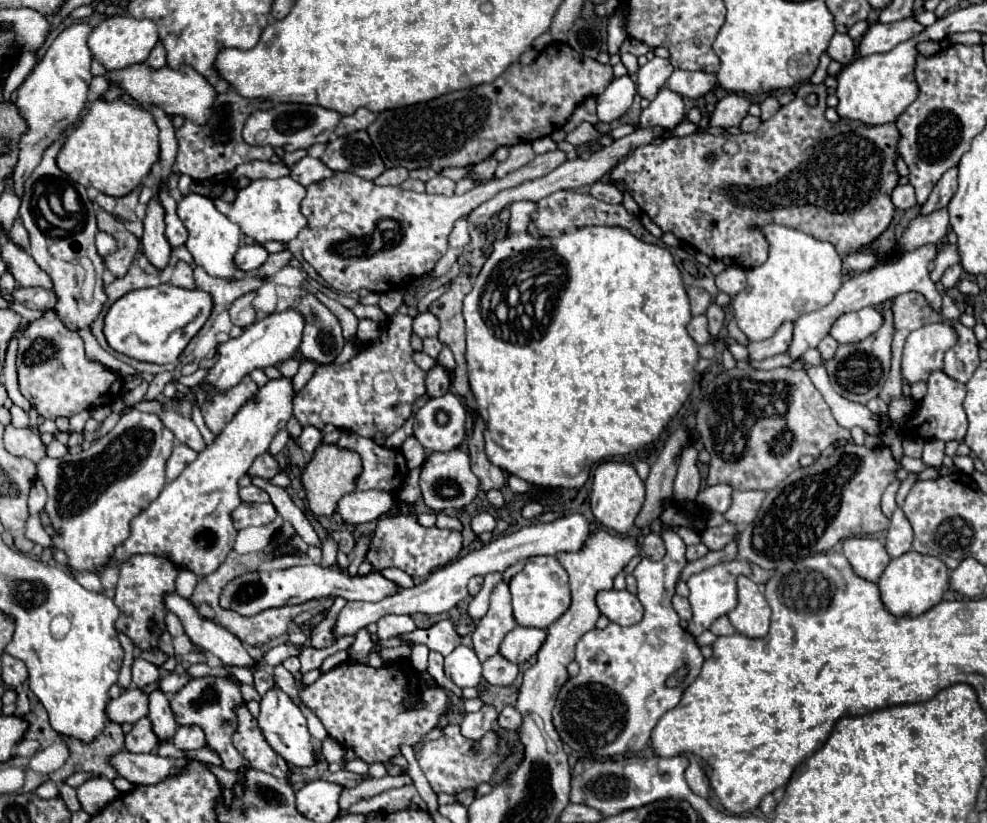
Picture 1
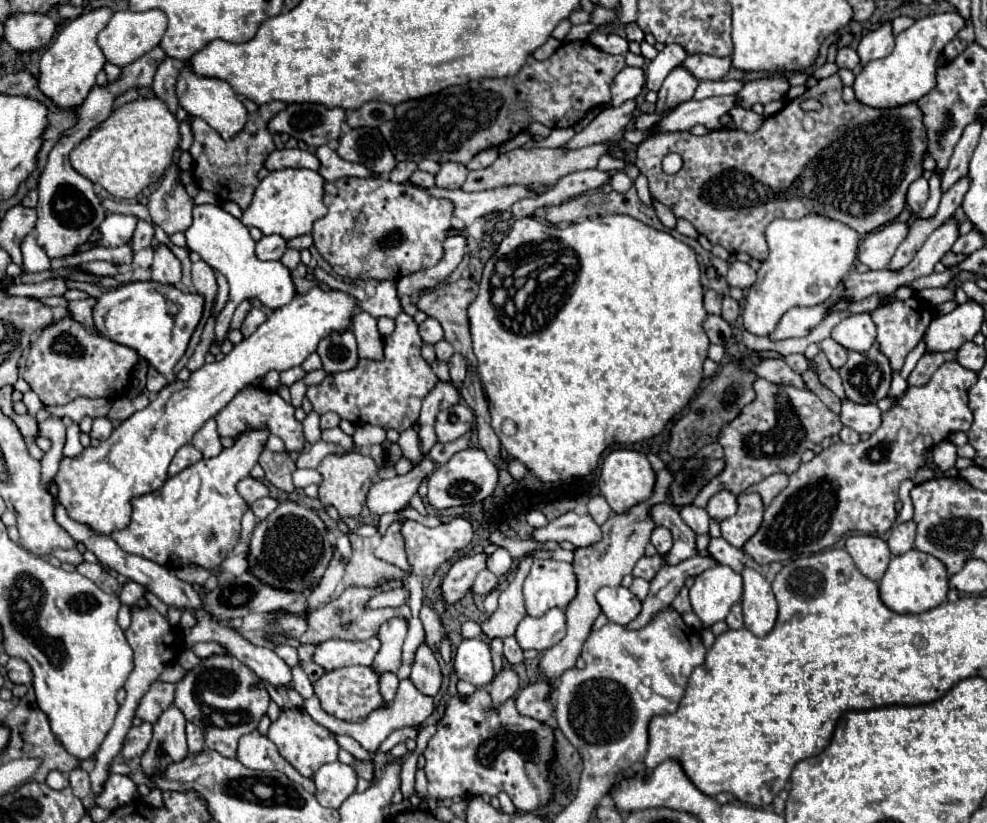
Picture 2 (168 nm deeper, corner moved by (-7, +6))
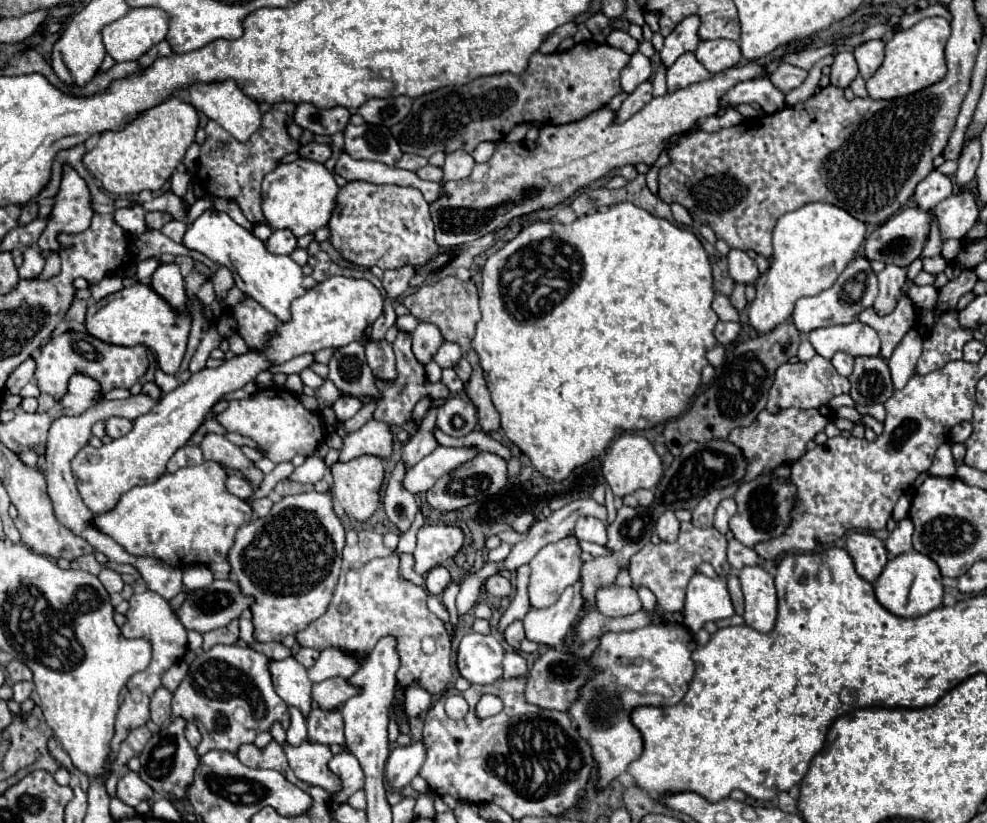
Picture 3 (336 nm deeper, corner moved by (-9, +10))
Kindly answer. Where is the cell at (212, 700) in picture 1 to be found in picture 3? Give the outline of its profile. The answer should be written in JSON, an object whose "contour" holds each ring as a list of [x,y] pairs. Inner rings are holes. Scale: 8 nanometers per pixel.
{"contour":[[[215,645],[203,655],[195,657],[189,665],[187,677],[181,681],[171,701],[173,717],[195,721],[201,731],[201,743],[197,755],[205,755],[211,749],[237,753],[245,743],[253,743],[261,731],[269,731],[273,723],[289,727],[287,703],[275,693],[269,673],[269,657],[247,645]],[[235,709],[245,709],[245,721],[233,717]]]}

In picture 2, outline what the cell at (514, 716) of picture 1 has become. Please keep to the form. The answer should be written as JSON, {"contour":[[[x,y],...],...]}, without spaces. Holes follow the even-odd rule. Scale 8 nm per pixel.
{"contour":[[[545,681],[527,685],[515,697],[517,711],[537,721],[547,721],[547,717],[553,713],[553,705],[551,701],[547,701],[547,693],[549,693],[549,685]]]}

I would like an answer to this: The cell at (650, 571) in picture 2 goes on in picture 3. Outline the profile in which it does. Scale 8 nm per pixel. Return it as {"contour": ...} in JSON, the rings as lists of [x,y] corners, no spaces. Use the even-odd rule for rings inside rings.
{"contour":[[[681,523],[681,533],[679,533],[677,541],[673,541],[673,543],[661,541],[657,545],[647,543],[641,551],[637,551],[629,561],[629,573],[631,573],[635,589],[639,585],[647,587],[649,591],[655,593],[659,609],[663,613],[673,613],[673,611],[683,609],[685,587],[687,587],[689,579],[695,575],[695,567],[699,567],[707,559],[717,559],[717,573],[721,573],[721,577],[736,574],[727,561],[727,539],[725,539],[725,535],[721,535],[715,527],[695,529],[691,523]]]}

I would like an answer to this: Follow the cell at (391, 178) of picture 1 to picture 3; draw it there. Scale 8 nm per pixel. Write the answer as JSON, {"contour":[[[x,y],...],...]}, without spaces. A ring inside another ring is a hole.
{"contour":[[[405,153],[405,155],[399,159],[397,167],[399,167],[399,169],[407,169],[407,171],[417,171],[417,169],[425,167],[427,163],[429,163],[429,161],[427,161],[425,157],[419,157],[419,155],[409,155],[409,153]]]}

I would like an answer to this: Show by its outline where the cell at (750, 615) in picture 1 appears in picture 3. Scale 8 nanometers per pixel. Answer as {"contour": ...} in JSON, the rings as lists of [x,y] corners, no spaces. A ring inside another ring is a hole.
{"contour":[[[755,565],[743,567],[739,571],[739,581],[745,597],[745,623],[759,633],[769,633],[777,619],[777,595],[773,577],[763,567]]]}

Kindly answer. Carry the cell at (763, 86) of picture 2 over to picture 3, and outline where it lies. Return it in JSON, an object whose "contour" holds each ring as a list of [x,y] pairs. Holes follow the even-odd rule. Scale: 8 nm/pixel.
{"contour":[[[781,63],[781,65],[769,75],[769,79],[773,81],[775,87],[779,87],[779,89],[783,89],[783,91],[787,93],[787,91],[799,87],[799,85],[807,79],[807,75],[809,75],[809,73],[807,73],[805,69],[799,69],[799,67],[789,65],[789,63]]]}

